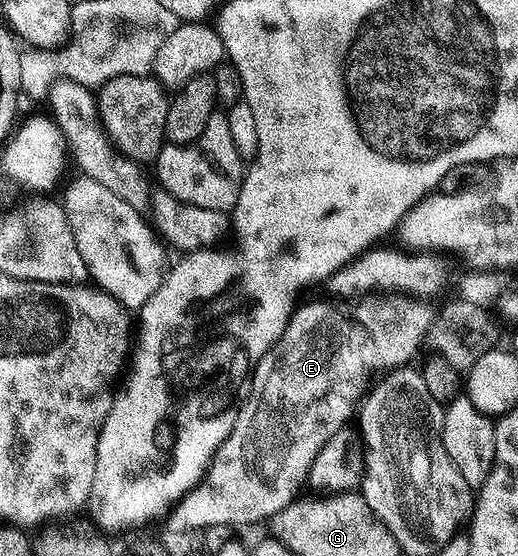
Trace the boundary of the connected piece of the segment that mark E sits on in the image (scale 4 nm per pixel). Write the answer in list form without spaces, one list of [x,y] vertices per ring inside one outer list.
[[[382,293],[379,296],[379,299],[368,300],[355,319],[330,303],[303,302],[295,310],[284,333],[280,333],[268,353],[264,353],[255,365],[249,395],[241,400],[234,428],[210,460],[204,478],[169,512],[172,530],[190,531],[193,527],[239,529],[253,523],[265,524],[280,509],[299,498],[301,491],[298,490],[309,480],[316,453],[320,453],[326,442],[351,422],[375,376],[407,366],[426,335],[426,322],[429,319],[431,322],[432,315],[422,311],[417,298],[406,293]]]

